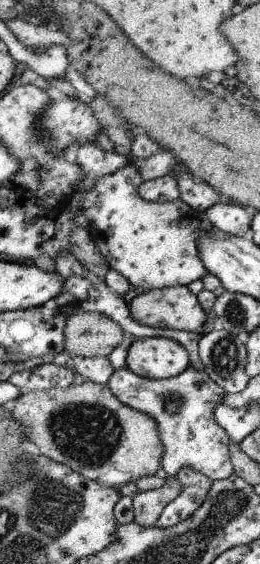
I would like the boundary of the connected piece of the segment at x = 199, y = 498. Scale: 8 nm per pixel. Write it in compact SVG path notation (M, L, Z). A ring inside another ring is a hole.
M184 467L176 475L182 491L171 503L166 505L160 515L156 526L168 528L191 518L193 514L206 502L212 488L212 479L202 475L198 471L192 471L192 467Z

